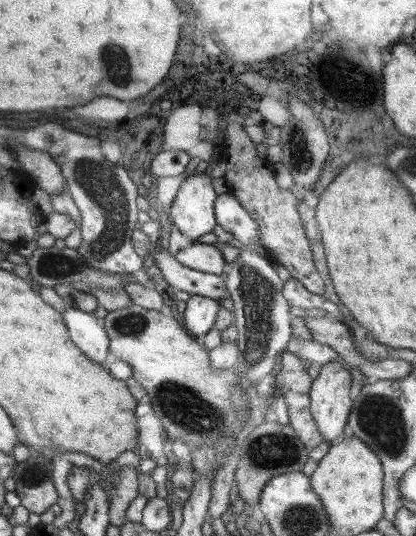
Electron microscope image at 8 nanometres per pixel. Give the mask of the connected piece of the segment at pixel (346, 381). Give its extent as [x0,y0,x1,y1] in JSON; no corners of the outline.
[310,362,354,443]

